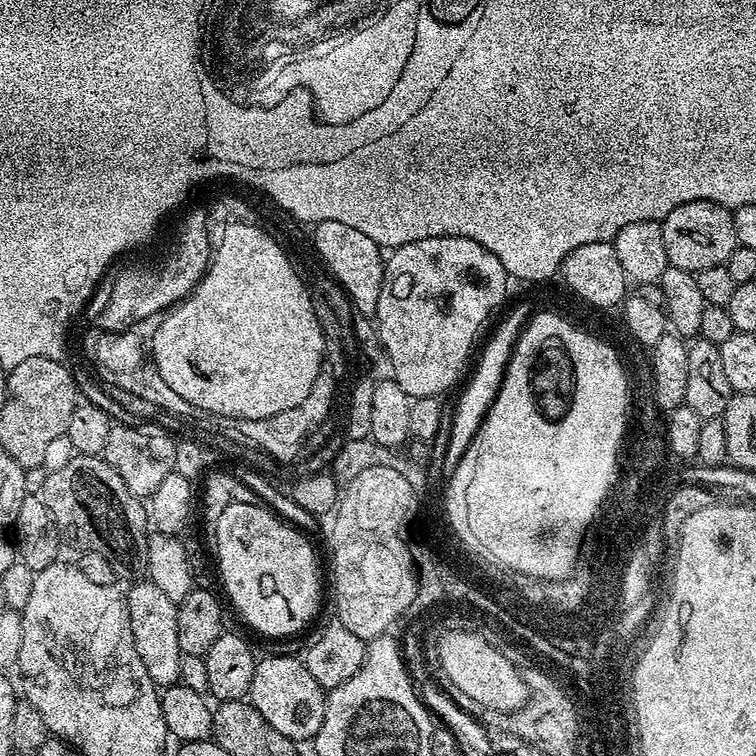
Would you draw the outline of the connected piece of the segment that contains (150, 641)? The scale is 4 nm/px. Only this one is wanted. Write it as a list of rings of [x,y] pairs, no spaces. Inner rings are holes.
[[[141,578],[127,589],[130,630],[134,634],[134,646],[138,646],[138,658],[146,666],[146,674],[158,686],[175,684],[180,679],[181,651],[178,646],[178,618],[176,617],[177,601],[166,598],[158,586],[147,578]]]

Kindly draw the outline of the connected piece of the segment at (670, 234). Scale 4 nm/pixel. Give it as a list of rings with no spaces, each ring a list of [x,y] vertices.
[[[705,200],[683,203],[672,210],[660,222],[668,266],[695,274],[711,266],[725,264],[738,245],[733,220],[731,209]]]

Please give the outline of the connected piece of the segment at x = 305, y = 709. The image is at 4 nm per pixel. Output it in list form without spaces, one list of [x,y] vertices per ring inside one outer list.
[[[268,656],[257,659],[250,702],[286,738],[303,742],[311,741],[318,734],[324,717],[325,689],[314,682],[310,670],[306,670],[303,659],[292,656]]]

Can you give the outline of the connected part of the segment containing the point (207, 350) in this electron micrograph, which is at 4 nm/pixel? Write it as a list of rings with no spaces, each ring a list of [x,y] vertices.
[[[230,230],[224,235],[222,250],[216,255],[216,268],[212,268],[208,274],[200,280],[200,292],[194,292],[192,304],[188,304],[186,309],[176,312],[168,324],[155,326],[150,340],[150,359],[156,365],[158,374],[174,390],[174,394],[179,394],[190,402],[194,410],[208,412],[211,416],[225,416],[235,420],[261,420],[270,418],[282,410],[290,410],[292,404],[297,404],[306,398],[308,384],[312,385],[312,360],[319,359],[318,342],[320,342],[320,332],[312,328],[312,312],[304,312],[304,296],[296,296],[296,280],[290,278],[290,269],[282,262],[274,250],[274,245],[267,238],[260,237],[259,234],[248,230]]]

